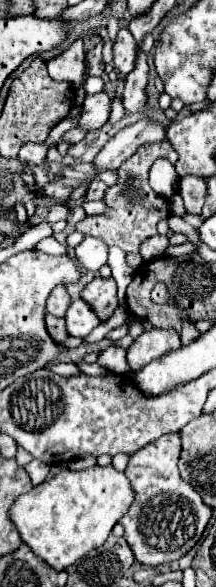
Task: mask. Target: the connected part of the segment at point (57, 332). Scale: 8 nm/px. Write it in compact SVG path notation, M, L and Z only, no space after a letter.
M47 314L45 320L47 320L47 328L49 328L53 340L65 342L65 340L69 338L69 334L67 334L67 330L65 330L65 320L63 320L63 318L55 318L55 316Z

